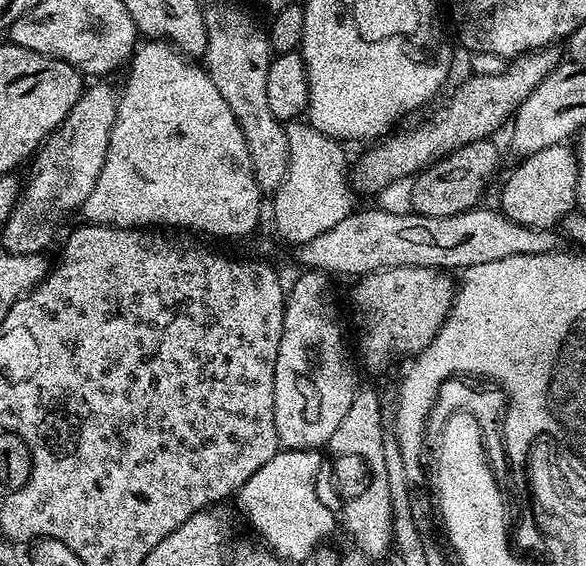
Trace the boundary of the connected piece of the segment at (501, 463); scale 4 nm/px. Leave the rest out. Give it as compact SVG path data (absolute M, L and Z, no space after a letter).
M463 372L449 378L448 381L440 381L436 397L430 399L430 406L439 428L444 425L444 417L452 415L466 415L476 421L478 433L490 457L488 469L512 469L515 467L516 455L513 450L508 449L505 441L511 401L510 392L506 391L503 382L491 376L484 378L476 373Z

